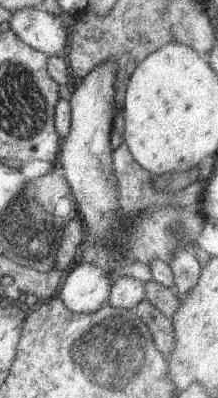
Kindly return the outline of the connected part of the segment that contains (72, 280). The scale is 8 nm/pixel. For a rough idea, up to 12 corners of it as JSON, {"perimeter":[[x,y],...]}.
{"perimeter":[[77,263],[57,297],[70,312],[96,312],[109,297],[108,269]]}

